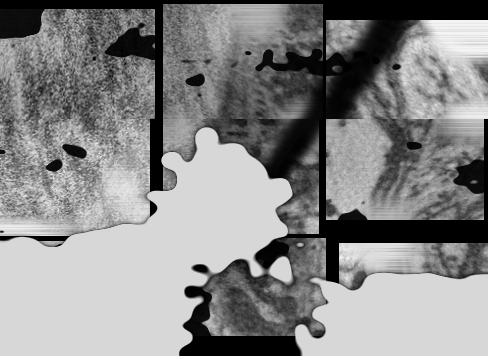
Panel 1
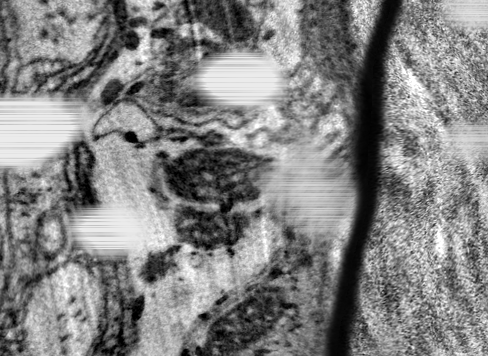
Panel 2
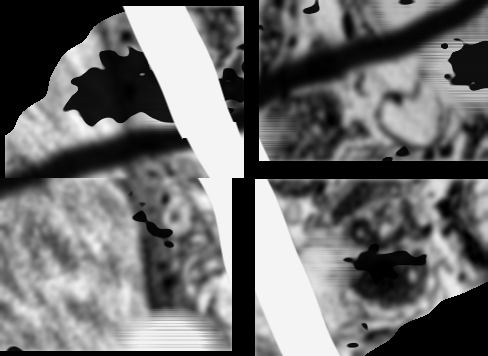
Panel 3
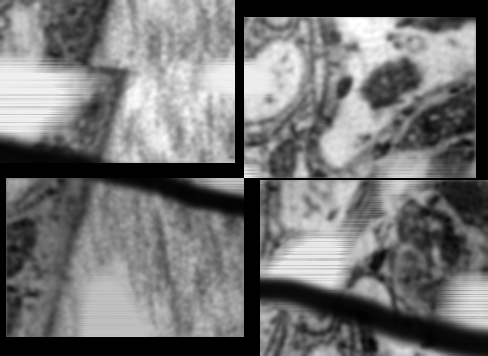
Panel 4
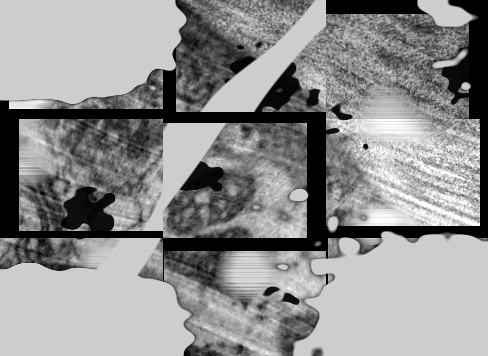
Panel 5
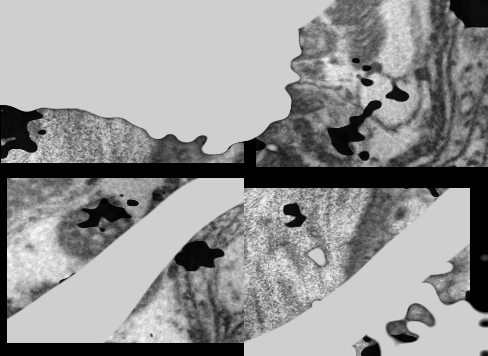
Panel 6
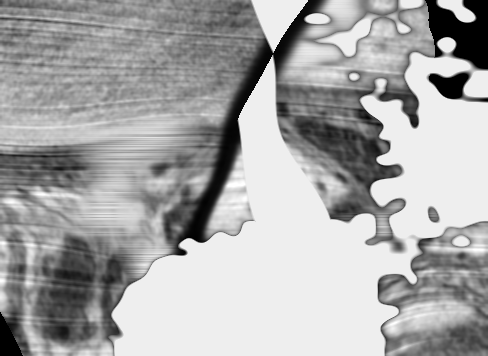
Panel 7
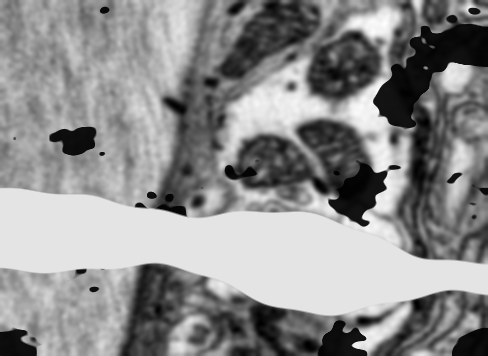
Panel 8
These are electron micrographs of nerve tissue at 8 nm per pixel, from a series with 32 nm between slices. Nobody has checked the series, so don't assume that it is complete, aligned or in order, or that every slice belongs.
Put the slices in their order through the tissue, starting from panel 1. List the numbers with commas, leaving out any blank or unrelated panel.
1, 2, 3, 4, 5, 6, 7, 8

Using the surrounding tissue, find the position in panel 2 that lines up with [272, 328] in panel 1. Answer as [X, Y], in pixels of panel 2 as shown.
[193, 18]

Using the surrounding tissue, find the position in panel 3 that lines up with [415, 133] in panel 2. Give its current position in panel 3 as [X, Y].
[57, 290]

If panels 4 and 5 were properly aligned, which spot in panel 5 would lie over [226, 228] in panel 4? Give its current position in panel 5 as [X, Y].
[419, 86]

